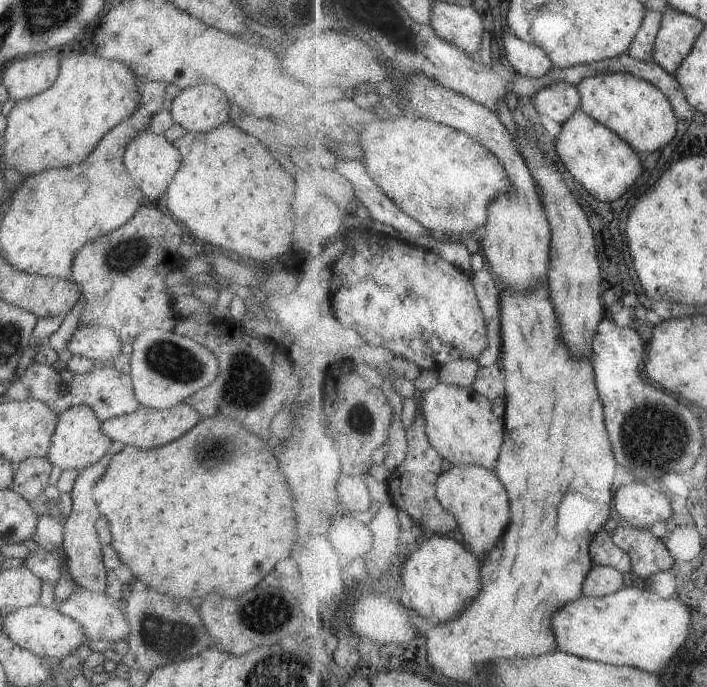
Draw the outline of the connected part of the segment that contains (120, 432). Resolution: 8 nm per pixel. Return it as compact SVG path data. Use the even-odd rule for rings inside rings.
M178 403L167 409L152 409L143 405L130 414L112 417L101 423L102 432L113 441L122 442L125 446L136 446L136 448L150 450L168 444L180 438L188 432L197 422L202 419L201 414L188 403Z

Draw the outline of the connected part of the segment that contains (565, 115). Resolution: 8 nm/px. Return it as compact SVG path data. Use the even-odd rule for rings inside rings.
M558 80L538 92L535 104L540 115L548 114L563 125L583 106L583 98L579 86L566 80Z

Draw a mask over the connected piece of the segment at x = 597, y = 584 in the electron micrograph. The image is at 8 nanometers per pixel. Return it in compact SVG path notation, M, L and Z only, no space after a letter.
M595 565L585 582L585 595L589 597L604 597L622 590L624 572L616 567Z

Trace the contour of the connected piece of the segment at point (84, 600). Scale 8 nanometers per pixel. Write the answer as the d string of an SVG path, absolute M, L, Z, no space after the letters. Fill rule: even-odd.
M76 587L66 600L55 607L84 626L88 641L120 641L131 629L119 603L107 594Z

